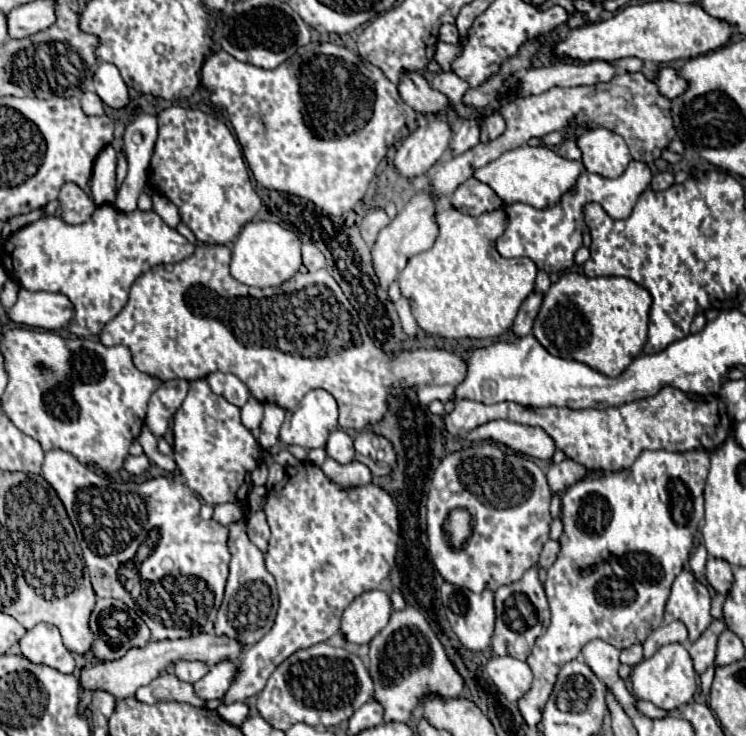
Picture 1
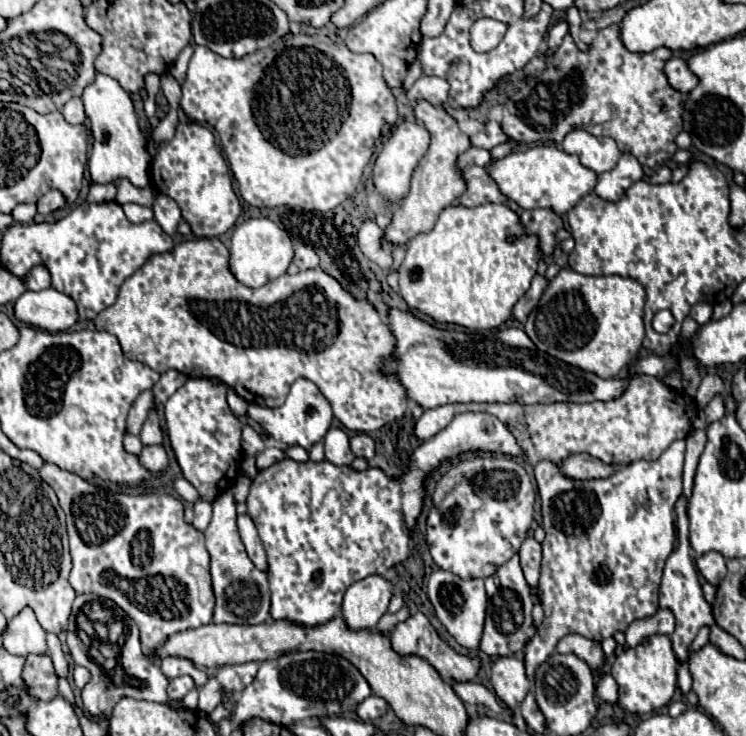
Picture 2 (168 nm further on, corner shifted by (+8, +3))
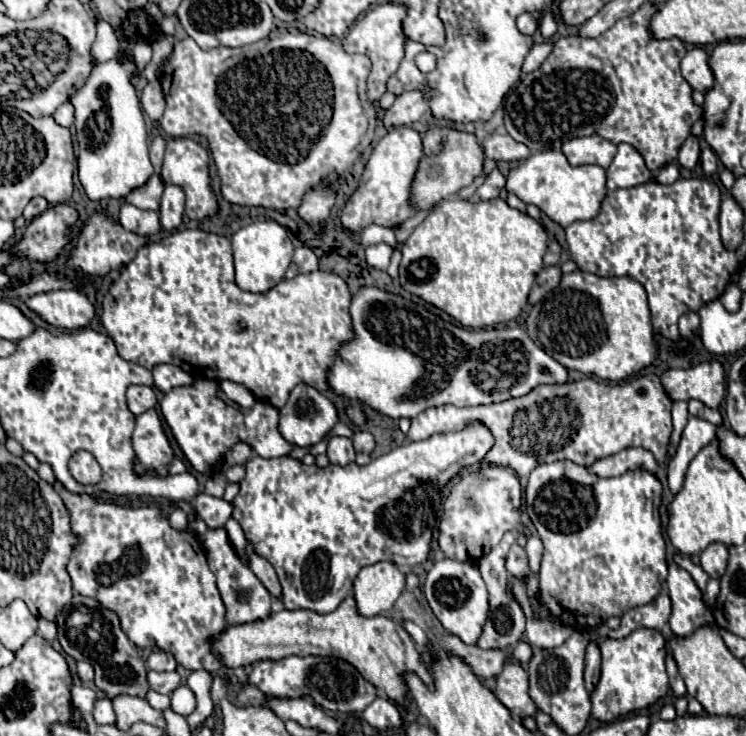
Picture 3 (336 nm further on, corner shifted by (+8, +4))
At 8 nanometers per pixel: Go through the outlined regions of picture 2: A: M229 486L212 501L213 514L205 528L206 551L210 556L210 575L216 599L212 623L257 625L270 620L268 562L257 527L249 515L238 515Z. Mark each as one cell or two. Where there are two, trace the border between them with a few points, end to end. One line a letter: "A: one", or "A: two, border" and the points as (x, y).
A: two, border (238, 515), (235, 522), (245, 553), (259, 570), (267, 574)

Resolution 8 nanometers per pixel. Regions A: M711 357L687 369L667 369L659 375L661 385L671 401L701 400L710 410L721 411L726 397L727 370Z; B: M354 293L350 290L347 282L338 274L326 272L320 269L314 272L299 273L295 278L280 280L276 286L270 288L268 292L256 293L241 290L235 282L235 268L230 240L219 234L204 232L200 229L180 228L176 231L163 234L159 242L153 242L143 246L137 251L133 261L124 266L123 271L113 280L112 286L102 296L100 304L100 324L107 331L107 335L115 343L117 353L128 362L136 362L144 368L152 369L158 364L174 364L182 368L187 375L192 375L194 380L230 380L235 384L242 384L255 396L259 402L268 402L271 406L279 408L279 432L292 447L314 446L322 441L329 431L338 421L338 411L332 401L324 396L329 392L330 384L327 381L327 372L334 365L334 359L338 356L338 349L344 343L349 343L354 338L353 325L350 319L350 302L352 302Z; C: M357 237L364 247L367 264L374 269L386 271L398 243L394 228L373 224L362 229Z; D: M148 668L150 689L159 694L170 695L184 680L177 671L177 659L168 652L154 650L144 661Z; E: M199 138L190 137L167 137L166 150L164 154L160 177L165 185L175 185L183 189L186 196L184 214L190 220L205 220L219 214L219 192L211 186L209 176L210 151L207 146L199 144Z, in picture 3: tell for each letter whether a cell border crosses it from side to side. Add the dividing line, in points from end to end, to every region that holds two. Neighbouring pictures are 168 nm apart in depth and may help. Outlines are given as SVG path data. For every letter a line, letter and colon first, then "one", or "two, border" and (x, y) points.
A: one
B: two, border (322, 394), (312, 385), (300, 382), (288, 393), (286, 401), (279, 408)
C: two, border (364, 247), (384, 241), (393, 249)
D: two, border (148, 671), (162, 672), (175, 671)
E: one

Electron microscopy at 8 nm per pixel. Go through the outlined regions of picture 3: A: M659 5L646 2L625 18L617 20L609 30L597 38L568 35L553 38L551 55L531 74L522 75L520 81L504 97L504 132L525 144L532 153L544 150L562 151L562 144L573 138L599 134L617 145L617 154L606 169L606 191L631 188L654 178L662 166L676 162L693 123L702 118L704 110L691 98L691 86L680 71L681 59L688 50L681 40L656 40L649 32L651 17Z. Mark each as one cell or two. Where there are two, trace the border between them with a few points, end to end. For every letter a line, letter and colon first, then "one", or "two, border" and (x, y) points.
A: two, border (617, 145), (621, 142), (628, 143), (642, 157), (644, 164), (653, 173)

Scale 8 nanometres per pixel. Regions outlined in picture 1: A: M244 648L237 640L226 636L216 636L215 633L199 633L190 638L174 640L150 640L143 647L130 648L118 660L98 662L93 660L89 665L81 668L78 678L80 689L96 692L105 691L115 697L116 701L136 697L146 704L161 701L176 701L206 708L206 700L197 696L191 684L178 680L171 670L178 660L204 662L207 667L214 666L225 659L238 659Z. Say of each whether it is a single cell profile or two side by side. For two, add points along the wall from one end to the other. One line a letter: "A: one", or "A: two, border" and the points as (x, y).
A: two, border (169, 671), (162, 672), (142, 686), (134, 694), (135, 696)

